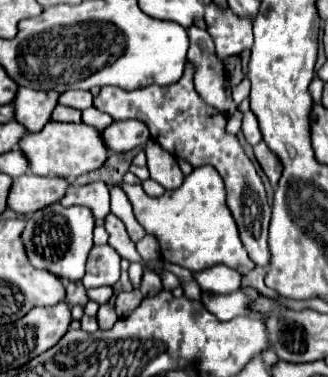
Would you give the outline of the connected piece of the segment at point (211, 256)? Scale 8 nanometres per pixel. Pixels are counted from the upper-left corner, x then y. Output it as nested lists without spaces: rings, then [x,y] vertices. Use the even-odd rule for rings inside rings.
[[[201,166],[185,176],[183,184],[175,190],[167,190],[161,198],[147,198],[139,184],[131,186],[119,182],[127,194],[137,222],[145,228],[147,234],[153,234],[161,246],[161,258],[169,264],[179,264],[193,272],[207,270],[215,264],[225,264],[239,274],[249,274],[255,264],[247,256],[235,220],[225,202],[223,180],[215,168]]]

